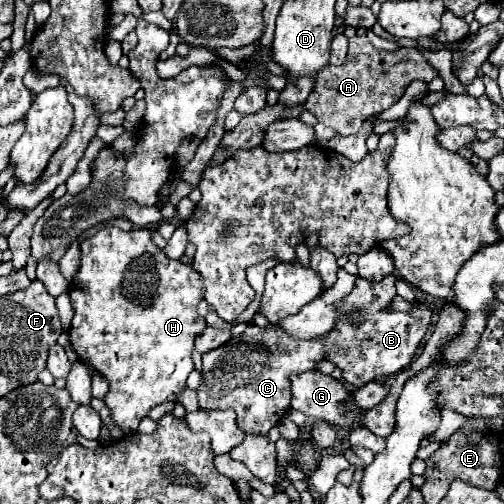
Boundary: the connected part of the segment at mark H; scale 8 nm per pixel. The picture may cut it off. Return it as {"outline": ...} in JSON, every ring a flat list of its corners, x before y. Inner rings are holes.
{"outline":[[105,226,103,230,99,230,95,236,91,236,89,240,85,240,81,244,81,268,79,268,77,276,73,278,73,282,69,284,69,298,71,298,71,306,75,310,73,324,71,324,71,330,69,330,71,346,73,346,75,354,79,356,81,362,91,364,109,382,109,394,105,396,105,404,111,408,113,420,123,430,135,432,139,422,147,416,149,408,165,404,165,402,177,402,177,394,187,388,185,380,187,380,189,372,193,370,191,352,195,348,193,346,195,344,195,336,205,330,205,318,197,316,197,304,203,300,203,284,201,284,201,274,197,270,193,270,193,266,187,266,187,264,183,264,179,260,171,260,169,256,165,256,165,252,153,244,149,228,137,228,137,230,123,232,123,230,115,228,115,226]]}

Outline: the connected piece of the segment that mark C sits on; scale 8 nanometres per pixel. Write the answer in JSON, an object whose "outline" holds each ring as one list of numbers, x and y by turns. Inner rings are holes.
{"outline":[[247,324,245,332,241,336,231,338,227,344,223,344,221,348,215,348,213,352,205,352,203,354,203,378,201,378,201,386,197,388,197,398,199,398,199,408,203,410,235,410,237,414,237,426,243,432,255,432,255,434,267,434,271,430,271,426,279,424,283,420,283,416,289,412,289,400,291,400,291,392,289,392,289,376,297,374,297,372,313,372,317,370,315,366,319,362,323,362,327,358,327,350,321,338,309,338,309,340,293,340,291,336,287,336,287,332,283,328,277,326,267,326,261,328,257,324]]}

